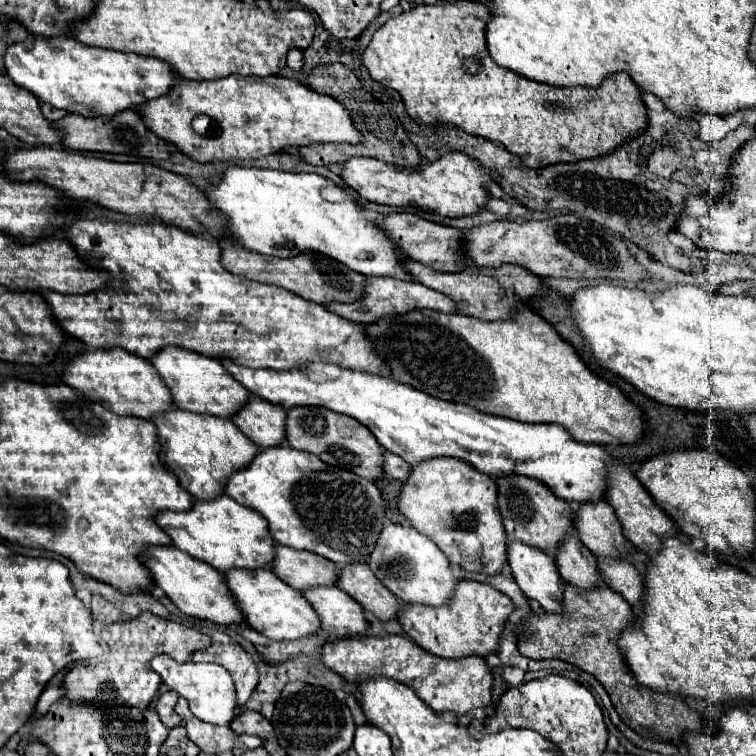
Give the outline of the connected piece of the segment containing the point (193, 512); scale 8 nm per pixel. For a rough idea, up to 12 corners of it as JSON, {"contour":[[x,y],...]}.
{"contour":[[227,494],[157,512],[173,546],[211,564],[265,568],[267,520]]}

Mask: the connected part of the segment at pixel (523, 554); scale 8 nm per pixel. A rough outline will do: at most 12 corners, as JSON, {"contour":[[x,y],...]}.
{"contour":[[509,538],[507,560],[525,596],[559,610],[563,582],[549,554]]}

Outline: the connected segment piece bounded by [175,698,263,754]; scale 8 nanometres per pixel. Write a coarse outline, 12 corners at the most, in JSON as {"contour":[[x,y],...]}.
{"contour":[[185,698],[175,712],[187,736],[203,752],[233,750],[245,740],[247,750],[263,744],[259,736],[235,736],[225,726],[195,718]]}

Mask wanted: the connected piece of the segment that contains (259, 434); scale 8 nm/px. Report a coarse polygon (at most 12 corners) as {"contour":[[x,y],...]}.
{"contour":[[249,396],[233,424],[259,448],[283,442],[287,410]]}

